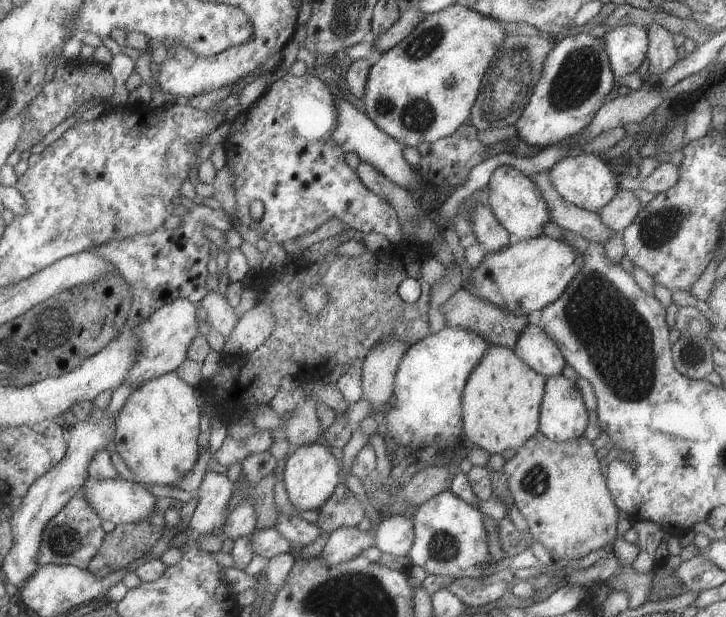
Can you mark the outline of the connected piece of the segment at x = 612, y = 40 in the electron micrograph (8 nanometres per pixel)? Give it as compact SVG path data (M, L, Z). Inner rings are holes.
M618 26L605 32L602 39L611 70L617 77L637 70L648 52L648 36L642 26Z

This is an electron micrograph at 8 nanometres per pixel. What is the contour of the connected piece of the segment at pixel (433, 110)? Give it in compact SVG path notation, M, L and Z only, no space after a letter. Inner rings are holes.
M463 1L428 14L405 38L379 54L369 67L363 98L365 114L380 131L403 147L415 148L421 143L449 136L470 116L478 95L479 82L489 66L490 58L494 56L505 34L509 33L505 29L505 25L468 9Z

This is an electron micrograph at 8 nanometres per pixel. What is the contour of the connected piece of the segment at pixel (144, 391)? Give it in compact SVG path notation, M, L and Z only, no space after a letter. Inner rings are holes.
M176 370L148 380L127 396L114 420L114 446L136 481L163 486L179 482L198 458L200 413L197 388L189 386Z

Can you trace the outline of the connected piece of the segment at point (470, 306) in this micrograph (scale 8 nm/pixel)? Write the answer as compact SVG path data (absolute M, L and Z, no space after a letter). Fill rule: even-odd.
M461 288L454 292L441 306L440 313L443 315L447 327L462 328L481 336L489 345L499 345L510 349L514 348L517 337L521 334L525 325L528 324L526 316L508 313L503 308L474 297Z

